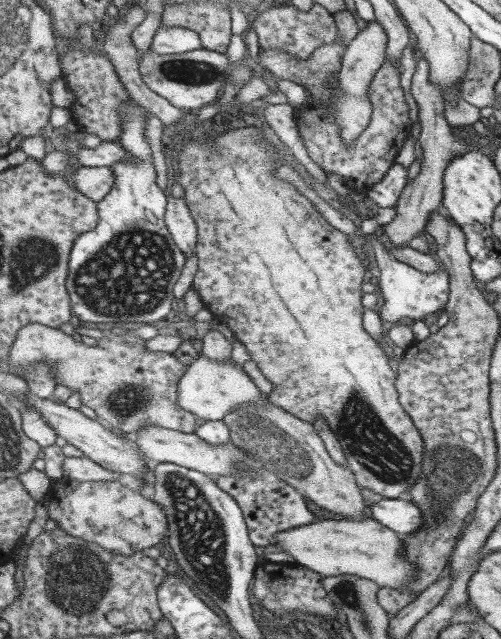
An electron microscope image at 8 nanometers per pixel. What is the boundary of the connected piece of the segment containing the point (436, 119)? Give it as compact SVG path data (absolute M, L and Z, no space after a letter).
M420 57L412 76L411 92L419 109L421 133L418 137L424 148L425 160L422 161L420 173L403 189L396 206L396 215L392 221L384 226L385 234L393 243L394 248L404 248L414 240L416 235L427 230L431 214L435 210L443 209L445 170L453 156L461 155L467 148L454 137L448 120L445 117L445 98L443 88L431 79L431 66L424 57Z

